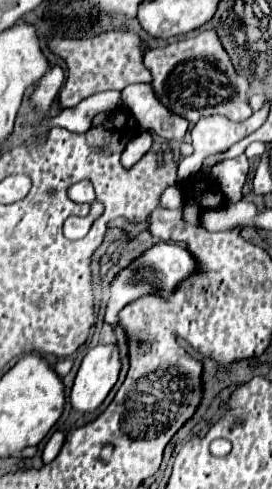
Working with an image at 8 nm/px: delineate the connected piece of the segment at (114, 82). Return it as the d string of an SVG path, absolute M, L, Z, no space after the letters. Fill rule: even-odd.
M107 31L81 39L51 37L47 47L67 65L65 87L59 93L59 105L63 109L75 107L81 99L99 91L121 91L131 83L151 83L151 73L143 65L143 53L147 45L133 31Z

